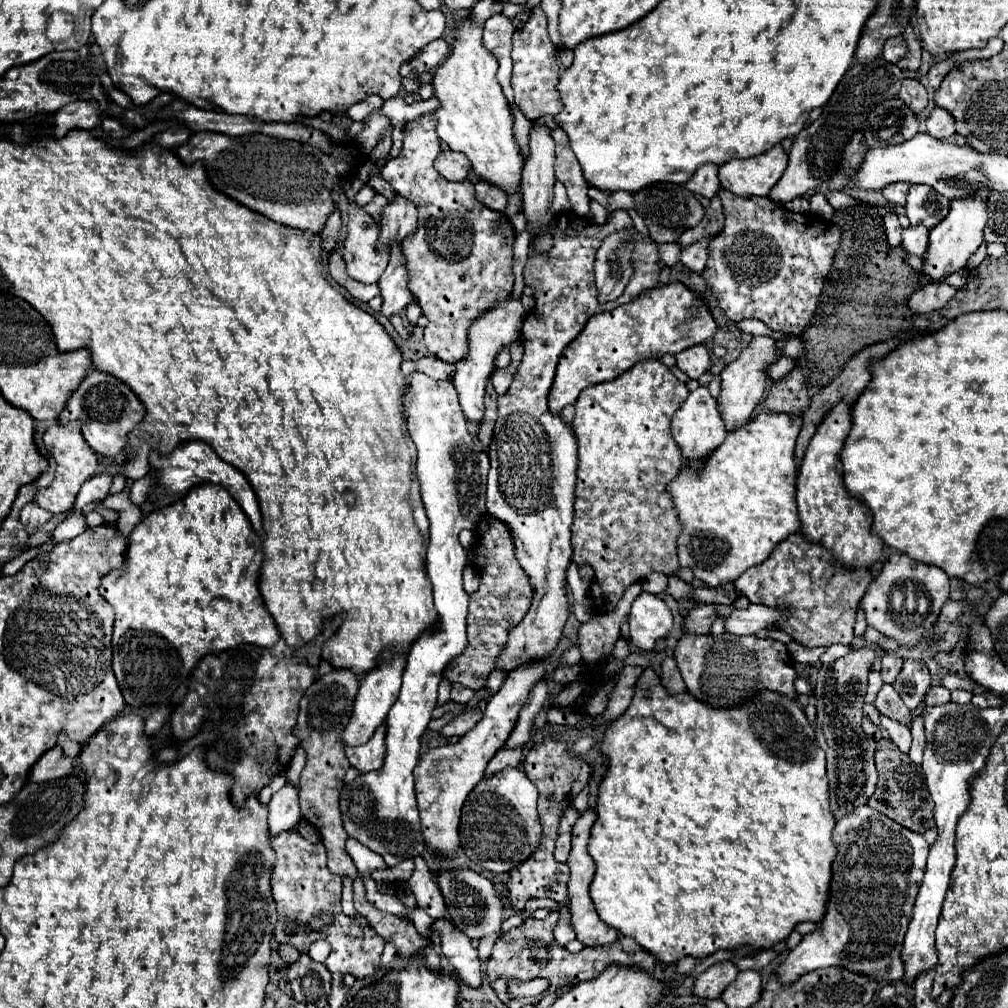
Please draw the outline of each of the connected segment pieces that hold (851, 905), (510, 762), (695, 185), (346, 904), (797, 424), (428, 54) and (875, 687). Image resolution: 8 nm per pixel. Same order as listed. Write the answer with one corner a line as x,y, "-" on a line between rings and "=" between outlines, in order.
861,806
859,810
853,810
849,816
841,818
833,830
833,842
837,846
837,858
833,860
833,876
825,916
817,922
817,930
805,934
803,940
781,962
779,978
781,982
795,982
799,974
839,964
847,970
869,974
877,978
877,982
899,980
903,976
901,944
921,886
921,882
911,882
911,878
923,878
929,844
925,842
923,834
899,826
895,820
869,806
=
519,748
519,750
499,750
499,752
491,758
491,762
487,764
485,776
493,776
493,774
505,770
505,768
515,768
515,766
519,766
521,756
523,756
523,748
=
703,164
691,180
685,184
687,190
693,194
701,194
705,198
713,198
719,192
719,180
717,180
717,166
715,164
=
343,878
343,912
345,914
355,914
353,908
353,880
=
757,414
739,430
729,430
725,442
715,448
703,464
691,468
683,464
679,474
667,484
681,532
677,538
677,556
683,568
689,568
697,580
711,588
733,584
747,568
761,564
781,538
799,530
795,504
795,462
793,450
801,430
801,420
787,414
=
437,38
437,40
429,42
419,54
415,54
415,58
411,58
411,62
405,62
399,72
405,78
417,78
423,72
435,70
439,64
443,64
443,60
447,56
449,56
449,44
443,38
=
871,670
871,672
869,672
869,692
867,692
865,700
867,700
867,702
873,702
875,696
877,696
877,692
881,690
881,686
883,686
881,672
879,672
879,670

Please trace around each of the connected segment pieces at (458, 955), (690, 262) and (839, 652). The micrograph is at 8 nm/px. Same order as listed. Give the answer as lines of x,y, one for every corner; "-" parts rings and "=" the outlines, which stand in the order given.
433,920
431,934
439,932
443,942
443,956
449,960
453,970
457,972
457,978
471,986
479,988
483,982
481,976
481,962
477,958
477,950
471,946
471,940
449,920
=
705,236
703,240
685,246
683,252
681,252
681,262
683,262
687,268
695,270
695,272
703,272
705,262
707,262
707,258
709,258
709,244
711,244
711,240
713,240
711,236
=
833,644
833,646
829,646
827,652
821,656
821,662
823,662
823,664
831,664
831,662
835,662
835,660
847,656
849,652
853,652
851,646
845,646
845,644

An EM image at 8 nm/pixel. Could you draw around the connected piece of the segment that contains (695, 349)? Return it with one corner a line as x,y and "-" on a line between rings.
699,344
699,346
691,346
679,354
675,354
677,358
677,368
683,370
689,378
699,378
701,374
711,370
711,356
707,346

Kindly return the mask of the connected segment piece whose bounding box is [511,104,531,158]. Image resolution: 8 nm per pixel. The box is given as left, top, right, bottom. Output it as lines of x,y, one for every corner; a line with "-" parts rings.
511,104
513,110
513,118
515,118
515,134
521,140
521,150
523,150
523,158
527,158
527,130
531,130
531,122
527,120
527,116
519,110
519,106

